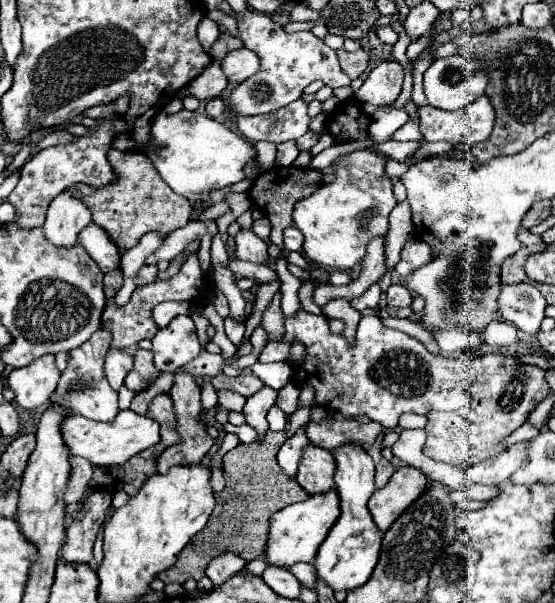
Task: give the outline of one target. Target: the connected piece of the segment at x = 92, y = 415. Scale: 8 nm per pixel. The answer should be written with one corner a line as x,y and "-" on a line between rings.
106,330
94,332
94,336
82,344
82,348
74,348
68,352
68,366
60,376
60,386
54,390
52,398
64,406
68,406
74,414
82,414
90,420
110,422
118,414
118,394
110,388
102,364
110,348
110,334

